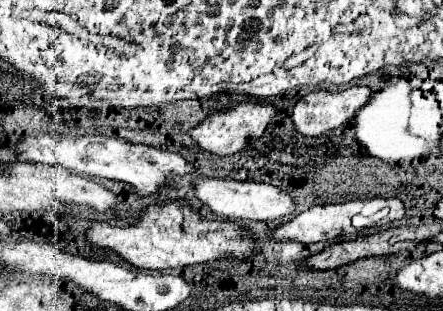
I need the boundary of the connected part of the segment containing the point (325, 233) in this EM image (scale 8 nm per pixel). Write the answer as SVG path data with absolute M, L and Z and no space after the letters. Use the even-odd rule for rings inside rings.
M373 198L373 200L353 200L353 202L343 202L343 204L325 204L325 206L313 206L301 214L297 214L293 220L289 222L283 222L279 224L277 228L269 230L269 238L275 240L275 242L283 242L283 240L293 240L293 242L303 242L303 244L309 244L309 242L319 242L319 240L331 240L339 234L351 234L351 232L357 232L357 228L351 226L351 218L355 214L361 214L361 216L371 216L375 214L377 210L381 208L389 208L389 214L381 220L381 226L383 224L389 224L393 220L401 220L405 210L403 210L403 202L397 200L397 198Z

